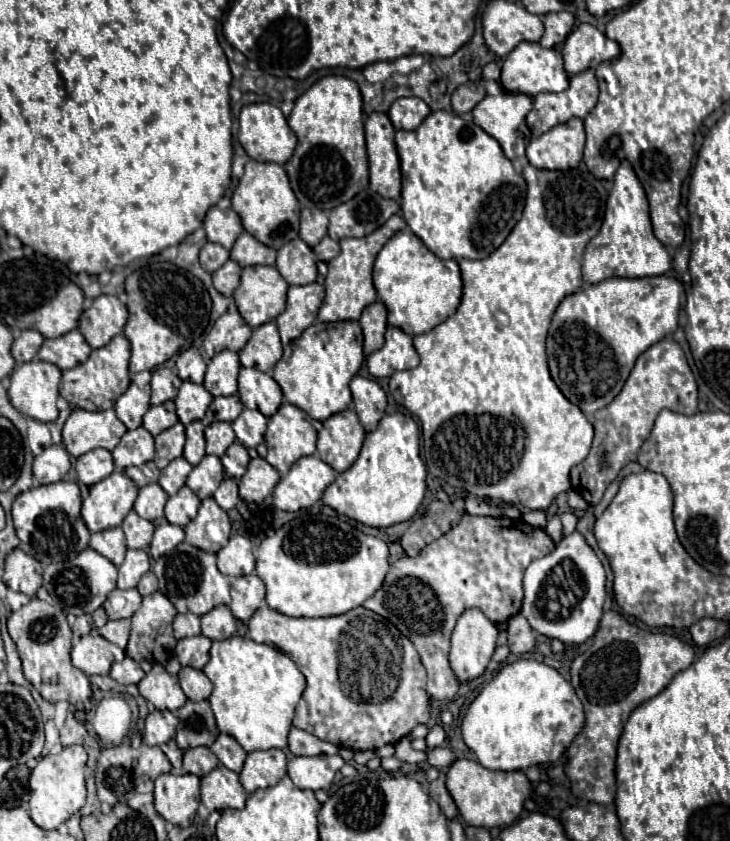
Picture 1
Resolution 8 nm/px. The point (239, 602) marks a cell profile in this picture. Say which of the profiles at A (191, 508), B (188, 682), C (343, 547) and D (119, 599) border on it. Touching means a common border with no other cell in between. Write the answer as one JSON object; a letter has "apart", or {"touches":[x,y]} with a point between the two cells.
{"A":"apart","B":"apart","C":{"touches":[264,585]},"D":"apart"}

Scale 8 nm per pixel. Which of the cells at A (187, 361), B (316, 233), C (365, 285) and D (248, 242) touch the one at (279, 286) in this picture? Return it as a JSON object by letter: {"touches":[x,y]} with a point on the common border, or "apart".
{"A":"apart","B":"apart","C":"apart","D":{"touches":[259,264]}}

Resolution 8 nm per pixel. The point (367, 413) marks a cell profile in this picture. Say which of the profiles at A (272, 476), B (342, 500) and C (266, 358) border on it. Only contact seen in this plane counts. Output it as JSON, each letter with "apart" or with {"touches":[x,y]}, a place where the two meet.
{"A":"apart","B":{"touches":[378,423]},"C":"apart"}

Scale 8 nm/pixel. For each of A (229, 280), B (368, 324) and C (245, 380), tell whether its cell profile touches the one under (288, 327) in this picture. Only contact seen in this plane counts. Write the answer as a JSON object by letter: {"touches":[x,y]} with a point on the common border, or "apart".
{"A":"apart","B":"apart","C":"apart"}

